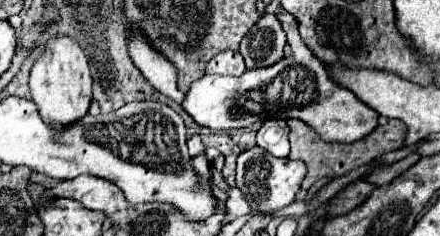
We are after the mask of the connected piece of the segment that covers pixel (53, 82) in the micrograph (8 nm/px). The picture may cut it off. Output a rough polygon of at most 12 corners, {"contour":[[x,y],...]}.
{"contour":[[51,39],[29,77],[41,119],[67,129],[91,105],[89,63]]}

